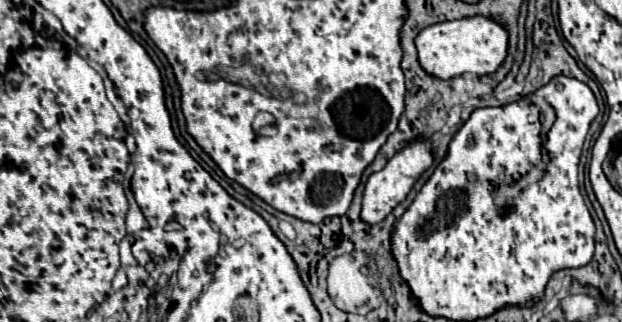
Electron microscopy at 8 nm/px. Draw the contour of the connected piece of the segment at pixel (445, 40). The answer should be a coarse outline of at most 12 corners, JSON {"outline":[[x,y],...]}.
{"outline":[[486,17],[442,21],[416,39],[438,79],[494,73],[508,31]]}

